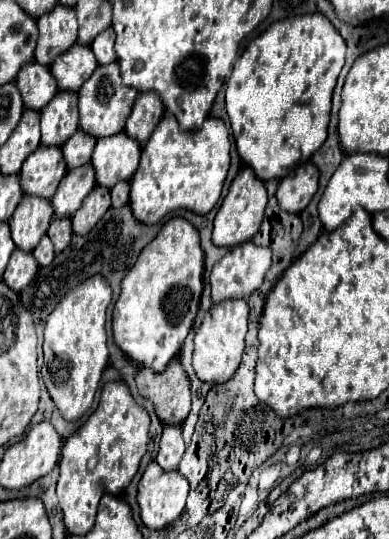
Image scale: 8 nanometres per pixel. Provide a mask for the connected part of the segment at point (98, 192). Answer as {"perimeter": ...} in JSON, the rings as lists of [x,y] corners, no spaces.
{"perimeter":[[[95,187],[83,201],[81,209],[71,217],[73,221],[73,233],[77,235],[87,235],[97,221],[105,215],[105,211],[109,209],[111,199],[109,199],[109,189],[105,187]]]}

